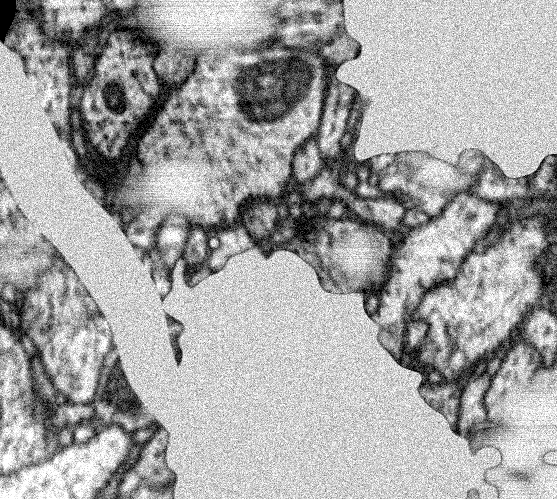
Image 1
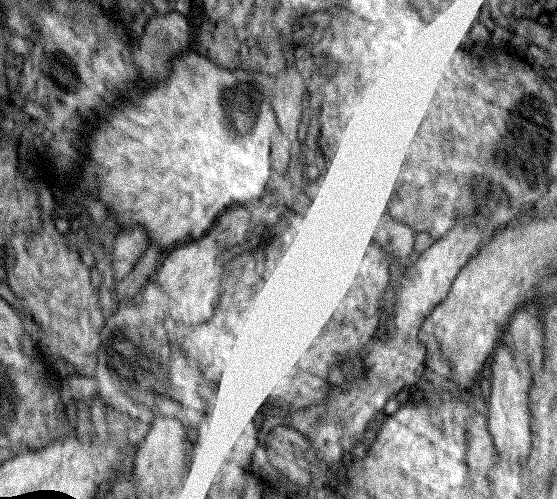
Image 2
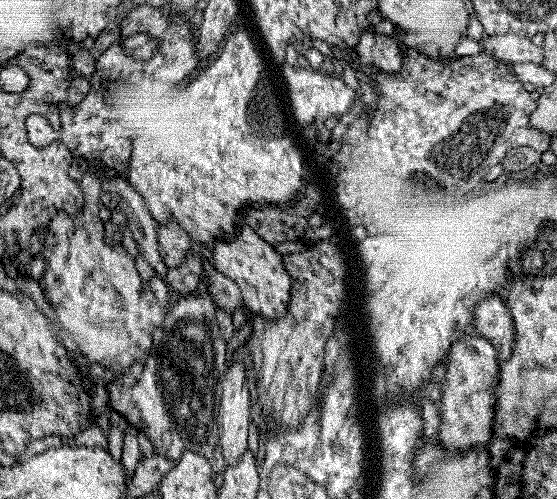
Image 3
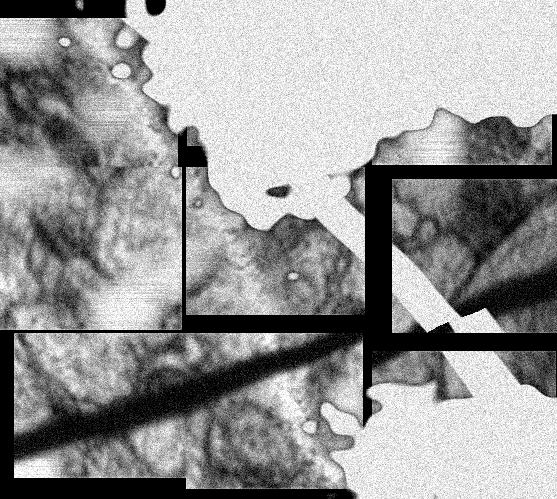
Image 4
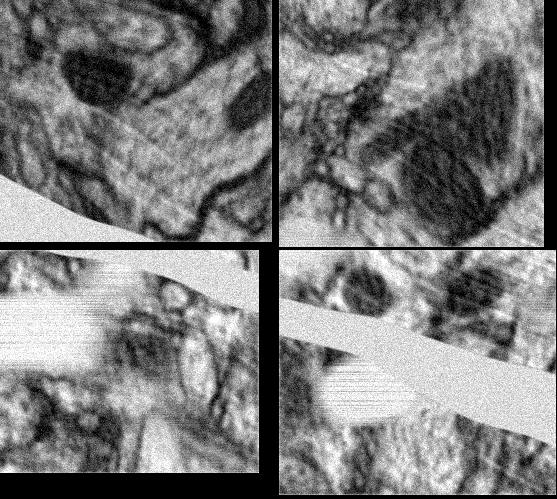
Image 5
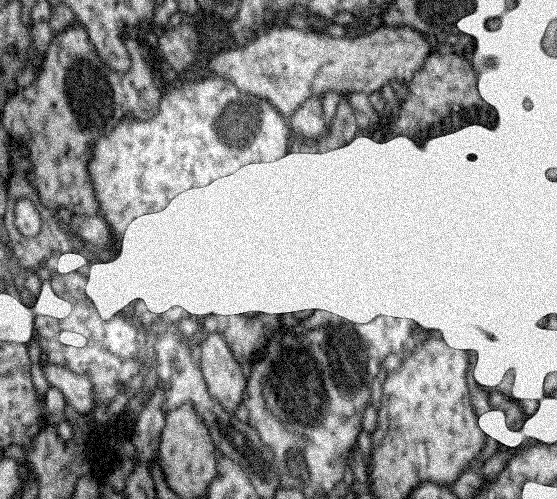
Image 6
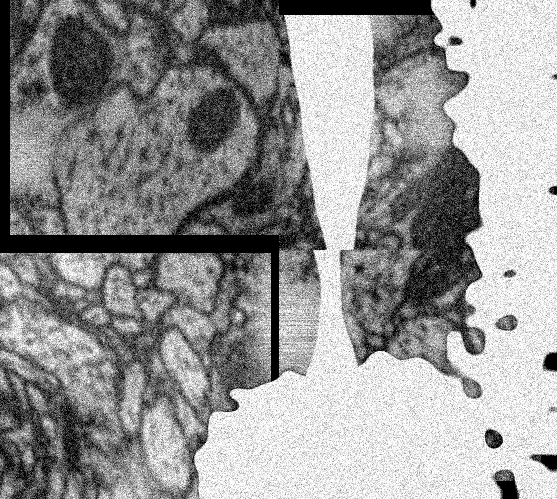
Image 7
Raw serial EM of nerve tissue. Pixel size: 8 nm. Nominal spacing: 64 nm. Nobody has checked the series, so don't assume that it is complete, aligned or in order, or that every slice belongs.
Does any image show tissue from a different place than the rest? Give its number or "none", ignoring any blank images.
none

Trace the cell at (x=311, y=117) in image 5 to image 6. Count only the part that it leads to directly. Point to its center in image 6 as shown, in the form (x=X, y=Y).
(x=332, y=100)

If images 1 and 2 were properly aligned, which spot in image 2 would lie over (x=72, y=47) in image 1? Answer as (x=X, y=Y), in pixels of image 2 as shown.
(x=7, y=13)

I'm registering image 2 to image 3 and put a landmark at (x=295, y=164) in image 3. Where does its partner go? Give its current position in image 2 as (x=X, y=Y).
(x=265, y=156)

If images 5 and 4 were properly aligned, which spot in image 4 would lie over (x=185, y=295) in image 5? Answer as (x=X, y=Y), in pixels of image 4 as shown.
(x=201, y=347)

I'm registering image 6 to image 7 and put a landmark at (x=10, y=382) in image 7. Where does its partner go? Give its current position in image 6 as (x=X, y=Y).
(x=35, y=389)

